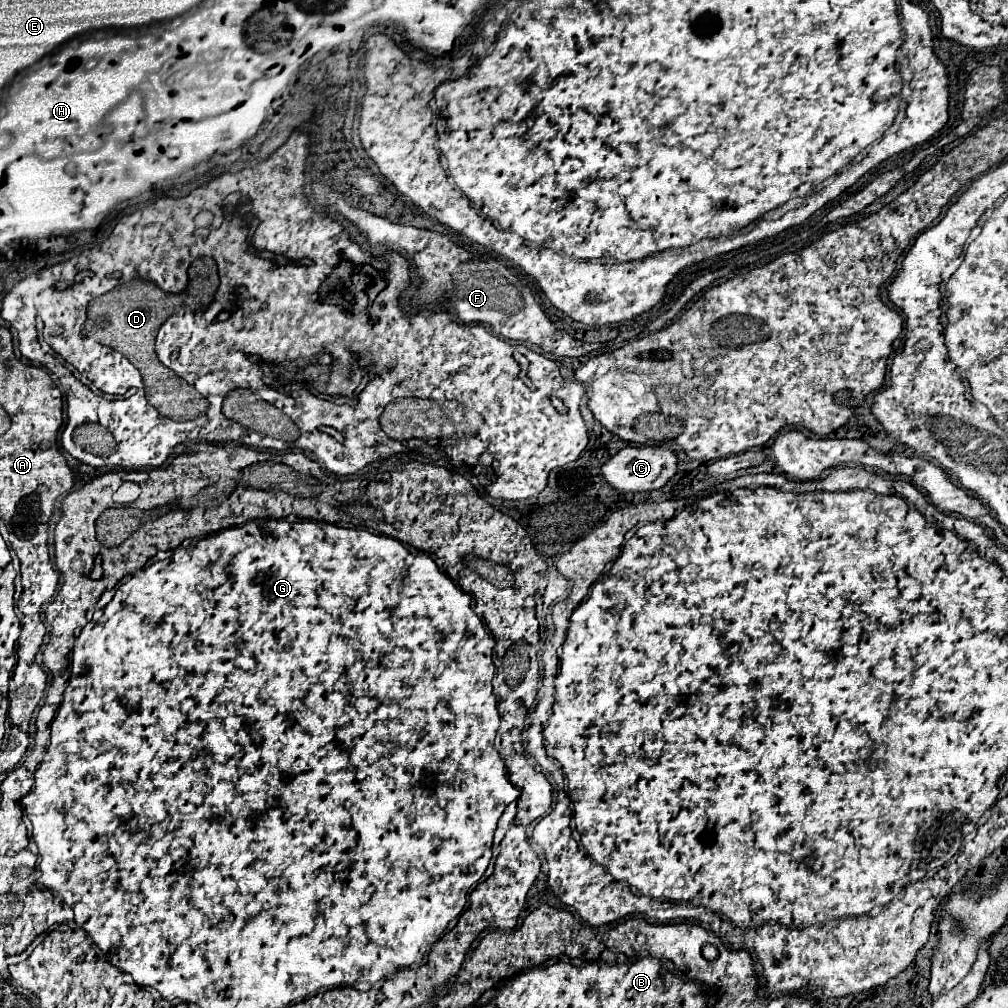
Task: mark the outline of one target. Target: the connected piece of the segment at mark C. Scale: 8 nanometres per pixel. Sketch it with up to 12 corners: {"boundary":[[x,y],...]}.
{"boundary":[[669,446],[623,448],[605,480],[625,492],[663,488],[677,474]]}

